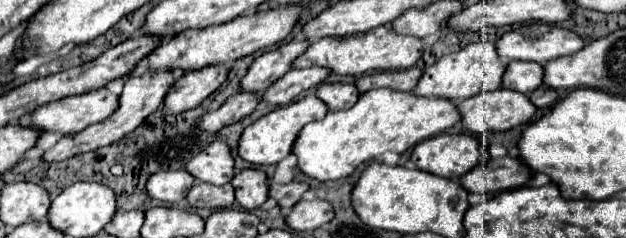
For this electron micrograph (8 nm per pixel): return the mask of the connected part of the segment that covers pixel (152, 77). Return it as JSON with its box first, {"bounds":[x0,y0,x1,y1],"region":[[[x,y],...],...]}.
{"bounds":[42,58,184,162],"region":[[[146,58],[140,62],[141,73],[133,74],[126,78],[124,82],[124,90],[122,94],[118,96],[118,108],[114,110],[114,114],[110,114],[106,120],[102,122],[96,122],[88,128],[84,128],[82,132],[78,134],[72,134],[72,136],[64,136],[62,140],[58,140],[52,148],[48,148],[44,154],[42,154],[42,160],[44,162],[62,162],[66,158],[72,158],[76,154],[86,154],[86,152],[92,152],[96,148],[102,148],[106,144],[112,144],[116,140],[120,140],[122,136],[130,134],[138,124],[142,124],[142,120],[146,116],[150,116],[152,112],[156,112],[158,108],[162,108],[162,100],[168,92],[168,88],[178,80],[178,76],[182,76],[184,72],[182,70],[174,70],[174,72],[150,72],[148,68],[148,62]]]}

